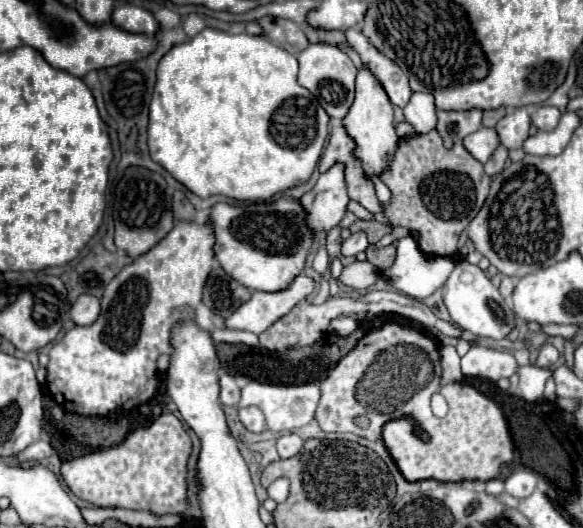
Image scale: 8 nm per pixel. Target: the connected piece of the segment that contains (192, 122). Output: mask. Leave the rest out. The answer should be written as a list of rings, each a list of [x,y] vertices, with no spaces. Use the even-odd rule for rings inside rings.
[[[203,28],[197,36],[189,38],[187,42],[175,44],[161,60],[157,66],[157,82],[155,82],[155,90],[153,90],[153,98],[151,98],[151,106],[149,106],[149,154],[151,158],[161,164],[177,182],[181,182],[183,186],[187,186],[193,194],[197,194],[199,198],[209,198],[213,194],[221,194],[221,196],[229,196],[235,198],[239,202],[259,202],[259,200],[267,200],[277,192],[283,192],[299,182],[305,182],[311,172],[315,170],[321,150],[323,150],[323,142],[327,138],[327,124],[329,124],[329,114],[321,108],[321,104],[317,104],[317,98],[303,88],[297,82],[297,58],[293,54],[289,54],[287,50],[271,44],[265,36],[257,34],[227,34],[215,28]]]

